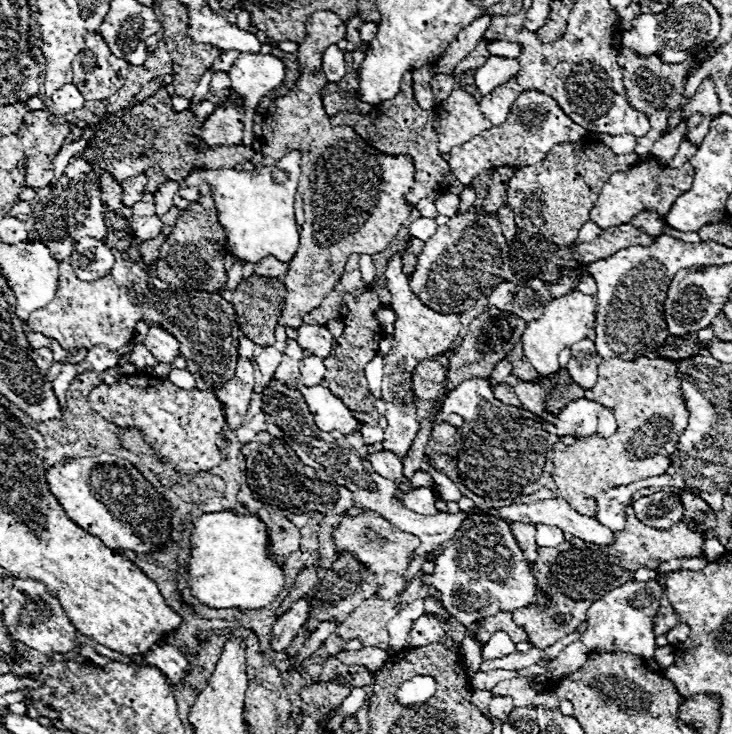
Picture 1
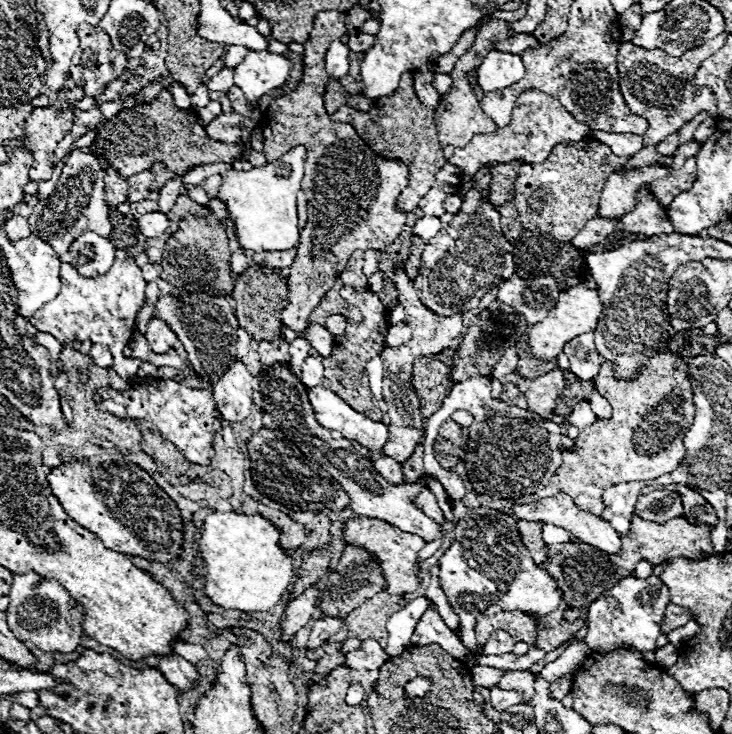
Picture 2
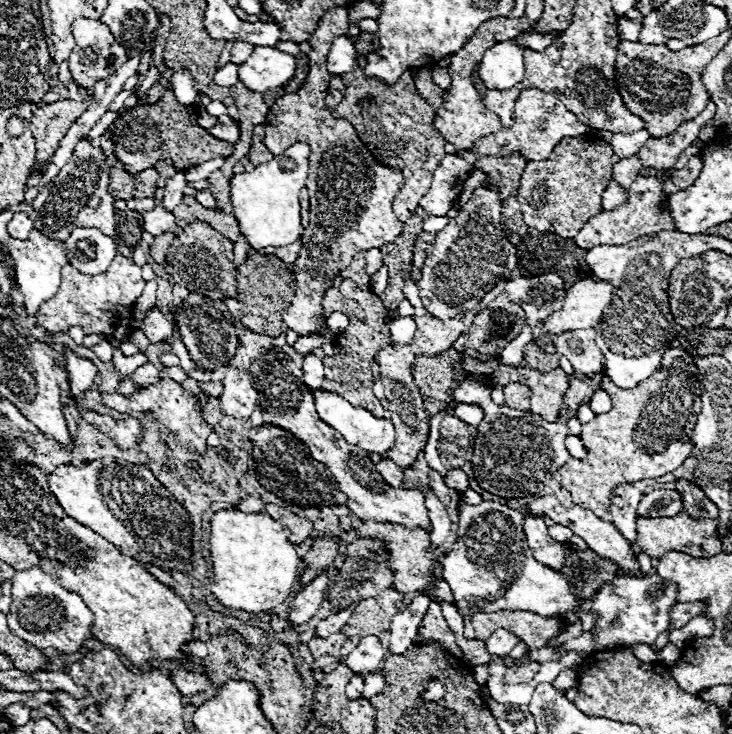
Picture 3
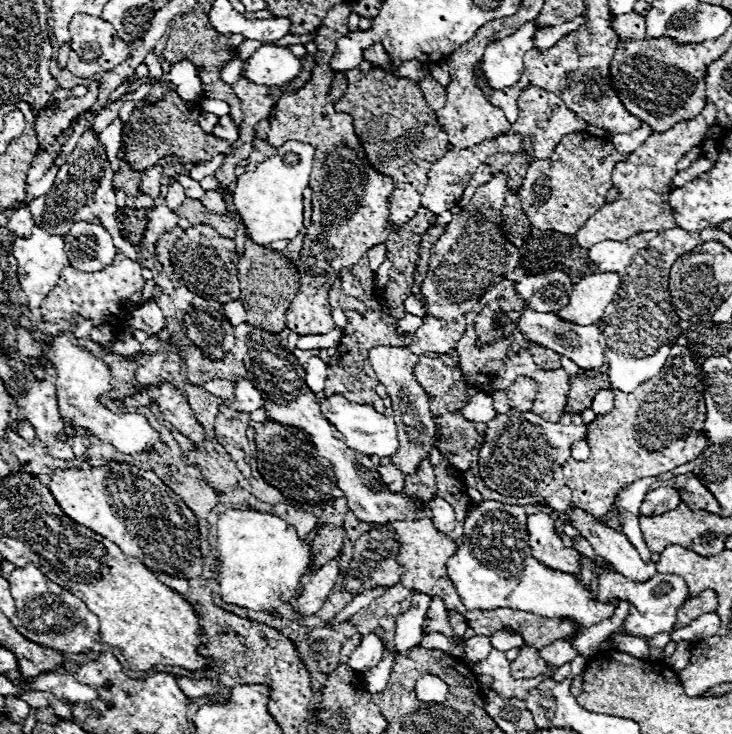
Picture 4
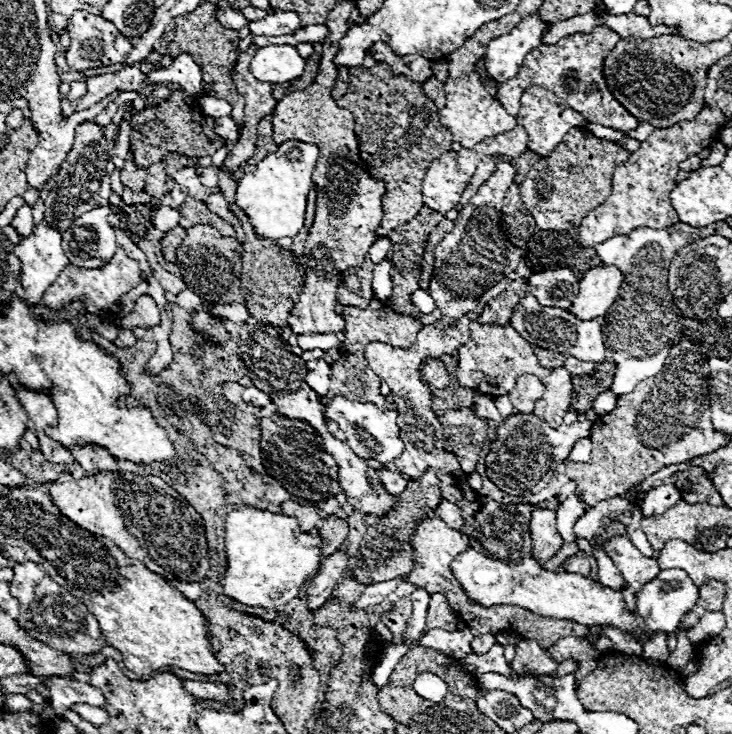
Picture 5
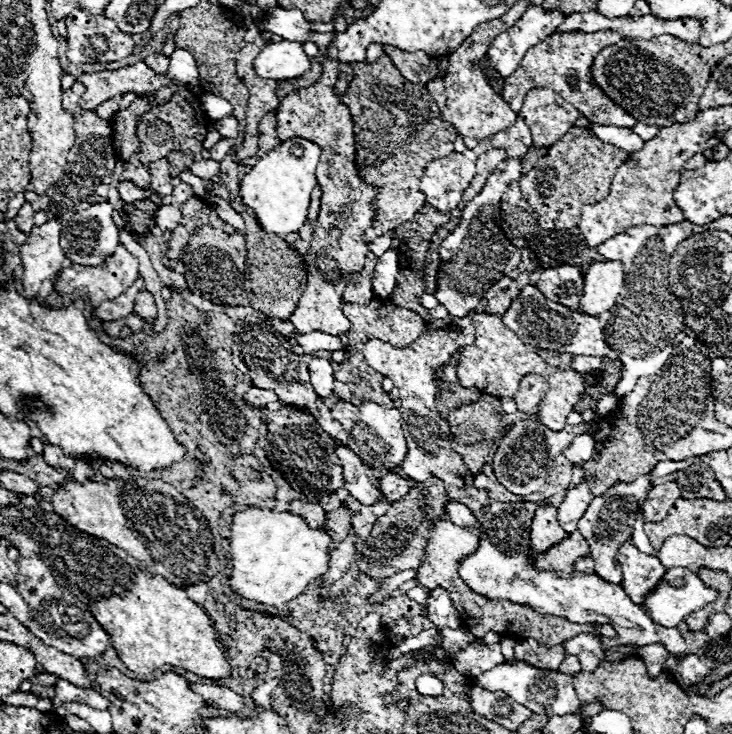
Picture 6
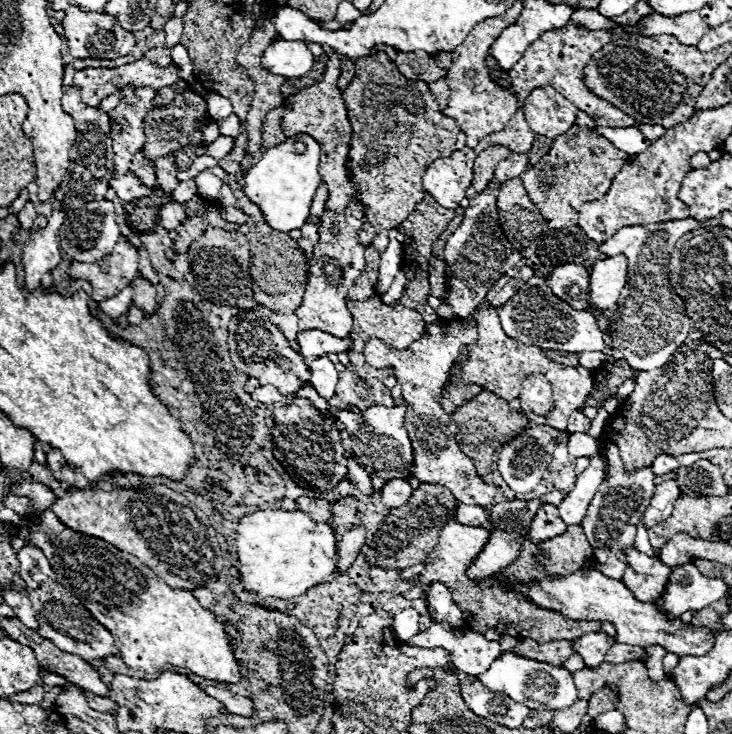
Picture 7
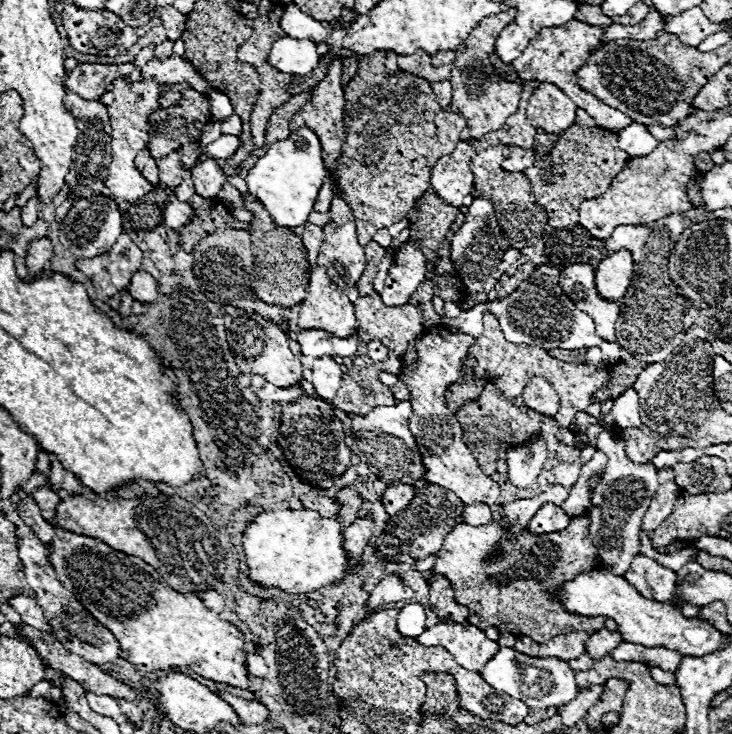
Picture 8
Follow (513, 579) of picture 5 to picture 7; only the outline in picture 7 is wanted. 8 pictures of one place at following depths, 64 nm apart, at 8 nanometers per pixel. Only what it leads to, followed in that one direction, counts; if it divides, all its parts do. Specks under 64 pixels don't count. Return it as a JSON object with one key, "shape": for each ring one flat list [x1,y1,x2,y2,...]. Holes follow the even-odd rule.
{"shape":[[552,490,536,500,510,500,510,502,500,502,494,504,490,508,490,516,488,516,488,528,490,528,490,540,486,544,486,548,480,552,480,556,476,558,476,562,472,564,472,568,468,570,470,578,478,580,478,578,486,578,490,574,496,574,498,570,502,570,506,564,510,564,512,560,518,558,520,546,522,546,522,538,528,538,528,530,530,530,530,522,536,514,536,510,544,504,560,504,564,500,564,494,560,490],[578,570,572,576,564,578,544,578,534,582,532,588,522,586,520,592,530,596,538,606,546,606,550,610,558,610,564,616,572,620,608,620,616,626,616,642,632,644,632,646,662,646,668,652,674,652,678,656,704,656,714,648,716,634,710,628,704,626,692,626,684,624,680,618,668,620,668,616,658,610,654,602,640,602,636,596,632,596,632,590,626,588,622,580,612,580,604,576,598,570]]}

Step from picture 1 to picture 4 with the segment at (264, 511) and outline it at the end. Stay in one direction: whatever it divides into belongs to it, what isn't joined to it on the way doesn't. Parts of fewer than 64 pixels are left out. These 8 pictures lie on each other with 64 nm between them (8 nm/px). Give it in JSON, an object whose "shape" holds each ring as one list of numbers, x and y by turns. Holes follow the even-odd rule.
{"shape":[[282,502,274,506,272,514,284,518,286,522,292,522,296,526,296,532,298,532,300,538,306,538,316,528,316,522,318,522,318,518,314,516,314,512,304,512,300,508,296,508,296,506,282,504]]}

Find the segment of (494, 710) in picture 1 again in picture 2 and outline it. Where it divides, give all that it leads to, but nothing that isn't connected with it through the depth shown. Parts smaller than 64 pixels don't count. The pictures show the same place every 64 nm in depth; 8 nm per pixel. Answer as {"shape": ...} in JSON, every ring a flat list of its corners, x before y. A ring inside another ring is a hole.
{"shape":[[498,686,490,688,490,702,496,710,506,710,508,706,514,704,524,704,524,696,522,692,514,692,514,690,502,690]]}

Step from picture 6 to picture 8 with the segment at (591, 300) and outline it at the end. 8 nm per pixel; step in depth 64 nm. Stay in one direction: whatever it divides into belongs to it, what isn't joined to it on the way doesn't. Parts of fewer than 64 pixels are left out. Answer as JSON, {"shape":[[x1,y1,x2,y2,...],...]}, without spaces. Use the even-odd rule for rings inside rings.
{"shape":[[628,250,612,252,608,258,600,260,596,266,596,288,600,296,610,300,620,300,628,286,634,272,634,260]]}

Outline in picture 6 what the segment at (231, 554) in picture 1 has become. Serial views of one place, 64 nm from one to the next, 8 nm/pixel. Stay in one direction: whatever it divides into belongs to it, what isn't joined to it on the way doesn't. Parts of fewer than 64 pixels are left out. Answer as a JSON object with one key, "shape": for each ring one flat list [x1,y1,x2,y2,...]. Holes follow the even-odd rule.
{"shape":[[252,508,246,512,234,514,234,524,232,524,232,536,230,536,230,548,232,548,232,576,230,576,230,586,234,592,248,600,256,600,262,604,284,604,290,602,292,598,300,596,308,584,318,582,324,572,328,572,328,562,330,562,330,546,332,538,326,534,324,528,310,528,308,522,290,512,278,512,278,510,268,510,268,508]]}

